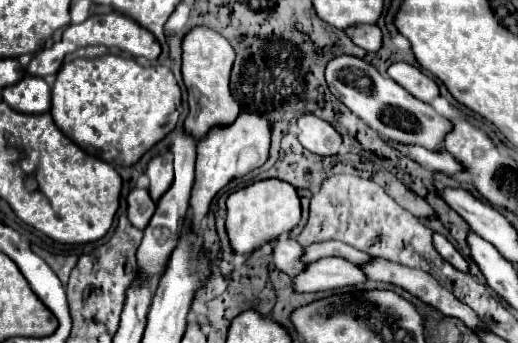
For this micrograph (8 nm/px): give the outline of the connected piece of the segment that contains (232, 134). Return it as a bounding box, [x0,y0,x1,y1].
[190,112,270,234]

